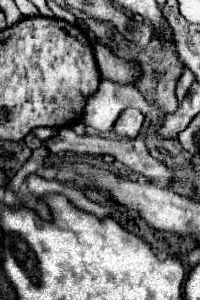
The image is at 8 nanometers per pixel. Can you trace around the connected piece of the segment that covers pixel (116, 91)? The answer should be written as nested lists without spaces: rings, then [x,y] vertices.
[[[102,80],[96,94],[88,98],[82,122],[96,128],[98,132],[112,130],[116,118],[124,108],[138,108],[148,116],[154,116],[152,106],[142,98],[142,94],[130,84],[118,84],[112,80]]]

